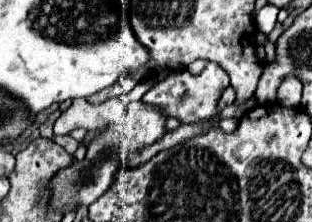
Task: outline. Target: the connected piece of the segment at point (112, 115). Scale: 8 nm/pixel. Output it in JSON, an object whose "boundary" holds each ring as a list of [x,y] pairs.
{"boundary":[[[141,82],[125,96],[109,98],[103,104],[89,104],[85,98],[75,98],[71,108],[63,112],[55,124],[55,134],[69,134],[73,128],[85,128],[85,130],[99,130],[107,124],[113,124],[121,120],[127,113],[129,102],[141,100],[143,95],[152,88],[153,84]]]}

